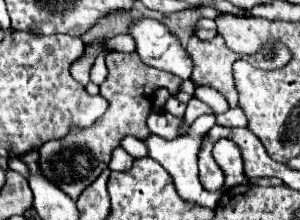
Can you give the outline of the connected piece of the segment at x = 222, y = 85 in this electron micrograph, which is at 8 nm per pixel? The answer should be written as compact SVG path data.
M216 34L210 42L202 42L192 36L186 50L194 60L192 82L216 88L228 100L228 106L234 108L238 102L232 80L232 64L240 58L240 54L232 52L220 34Z

